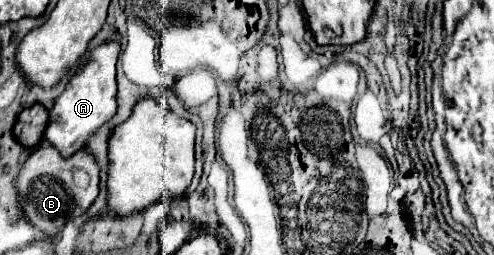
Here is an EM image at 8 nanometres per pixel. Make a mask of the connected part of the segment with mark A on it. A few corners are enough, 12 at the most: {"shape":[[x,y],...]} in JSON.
{"shape":[[120,42],[96,46],[50,110],[64,156],[116,114]]}

